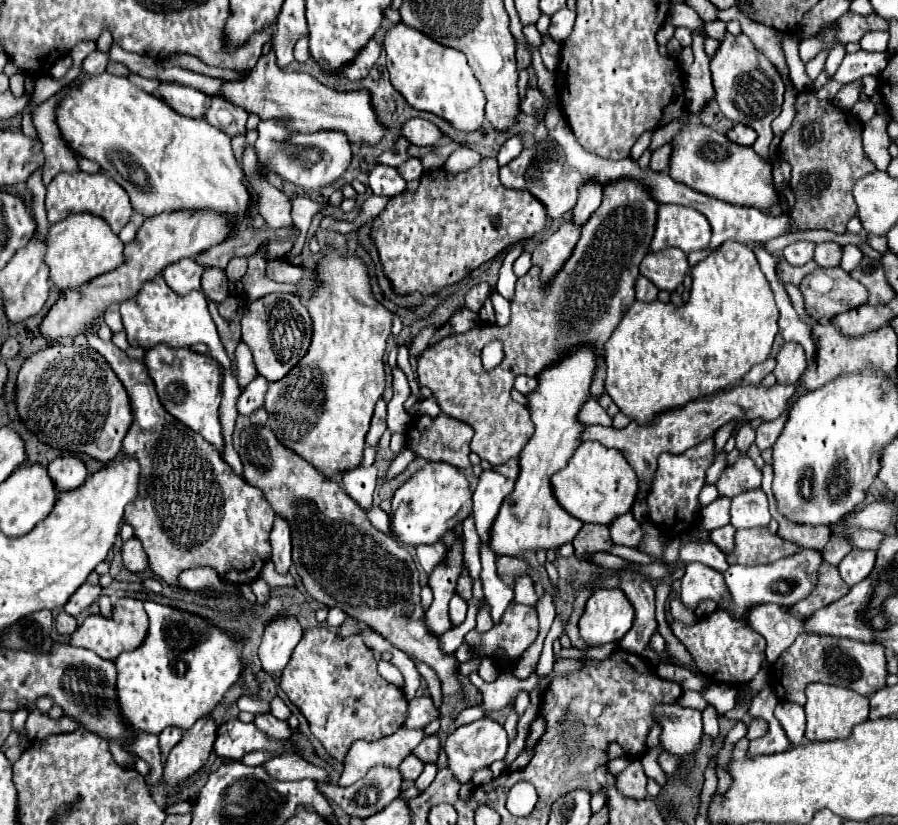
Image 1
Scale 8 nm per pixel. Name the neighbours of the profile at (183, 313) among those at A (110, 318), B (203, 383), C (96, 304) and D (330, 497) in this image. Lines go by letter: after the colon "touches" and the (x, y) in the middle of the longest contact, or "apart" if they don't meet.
A: touches (121, 317)
B: touches (221, 400)
C: touches (140, 288)
D: touches (242, 463)

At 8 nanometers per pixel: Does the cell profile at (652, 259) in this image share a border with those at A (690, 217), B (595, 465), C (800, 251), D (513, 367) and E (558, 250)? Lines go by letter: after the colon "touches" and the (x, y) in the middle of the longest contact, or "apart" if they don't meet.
A: touches (670, 246)
B: apart
C: apart
D: touches (640, 263)
E: apart

